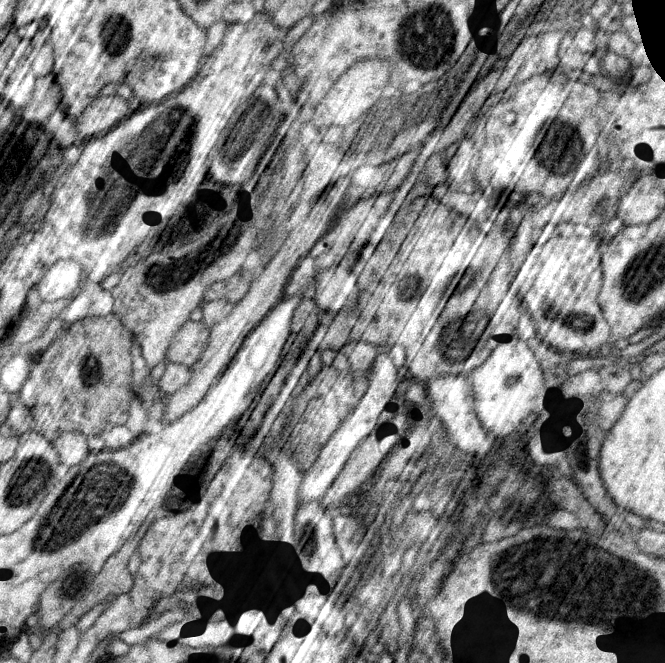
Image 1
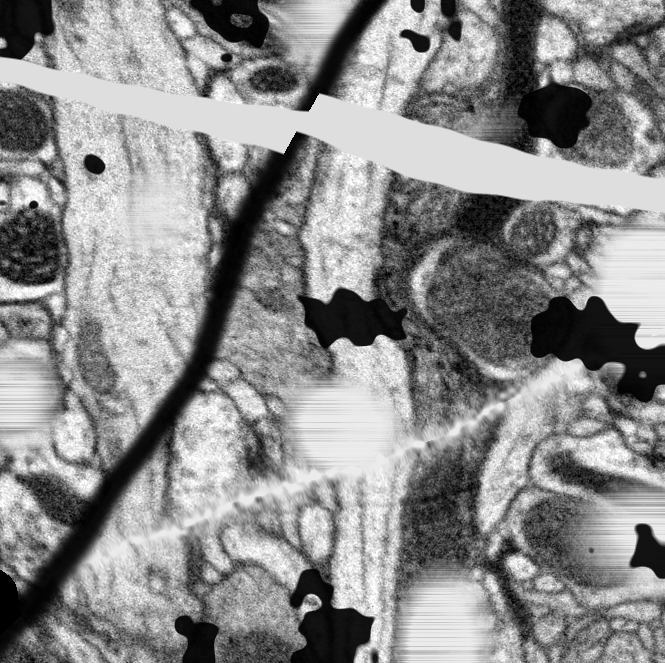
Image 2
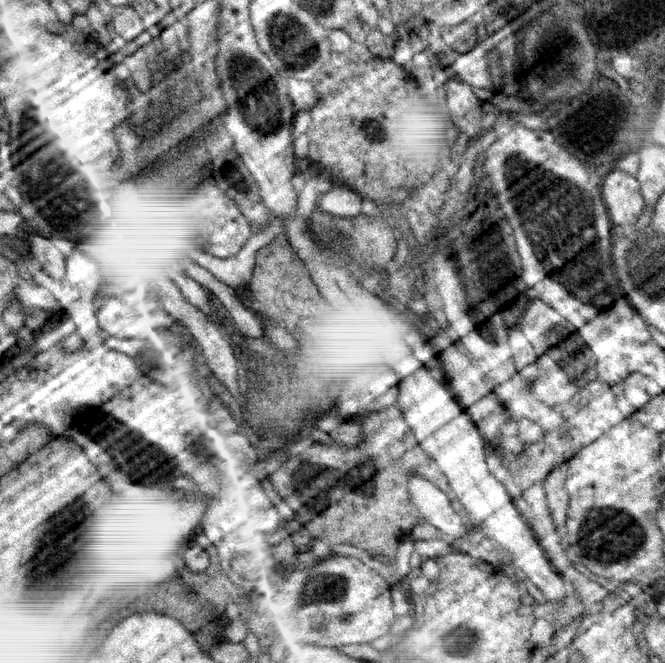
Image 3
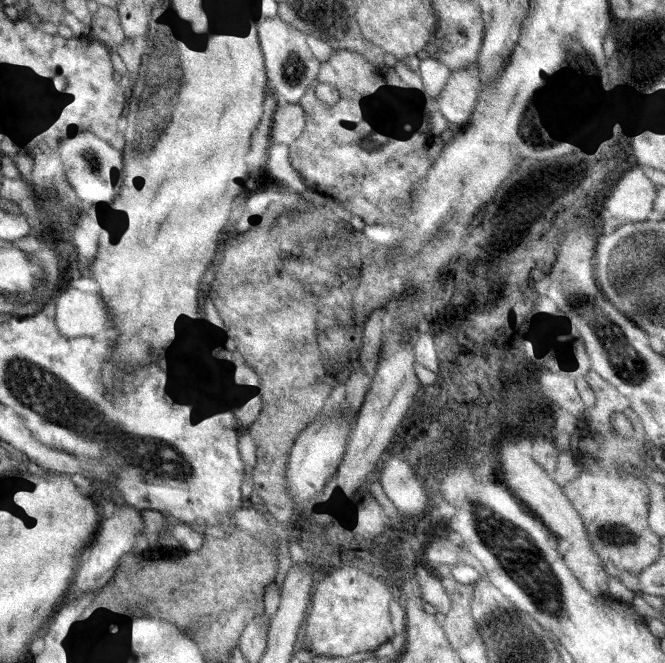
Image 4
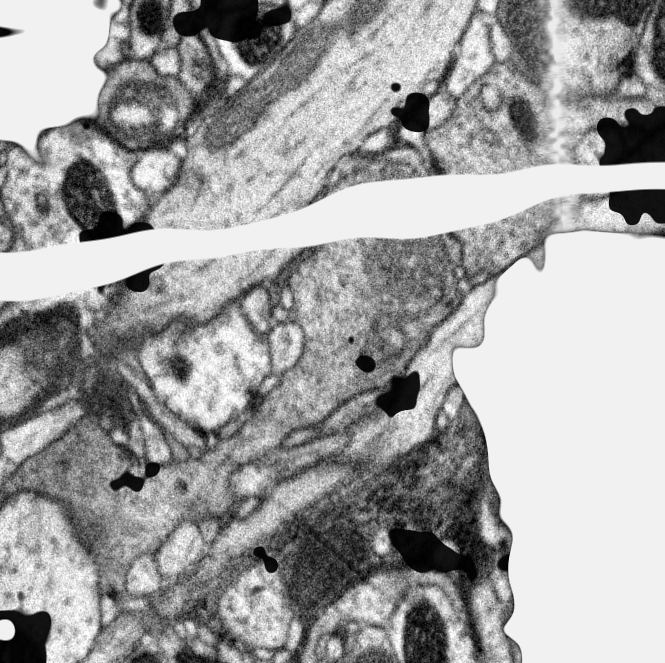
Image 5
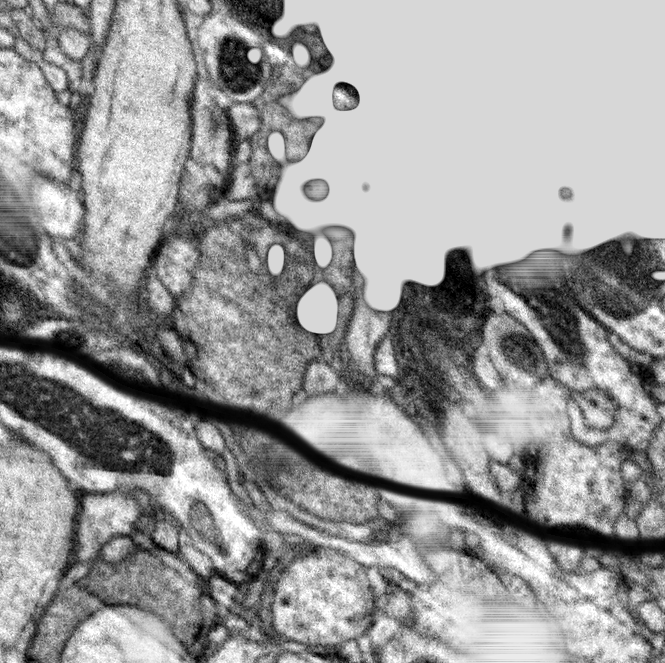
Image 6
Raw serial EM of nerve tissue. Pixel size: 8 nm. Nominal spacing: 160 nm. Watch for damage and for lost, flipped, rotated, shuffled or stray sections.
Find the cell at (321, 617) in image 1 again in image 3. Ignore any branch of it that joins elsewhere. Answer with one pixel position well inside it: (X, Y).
(32, 297)

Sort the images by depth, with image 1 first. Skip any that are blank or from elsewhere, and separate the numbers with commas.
1, 3, 6, 4, 5, 2

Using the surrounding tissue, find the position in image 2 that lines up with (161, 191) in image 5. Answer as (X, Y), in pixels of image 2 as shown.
(103, 430)

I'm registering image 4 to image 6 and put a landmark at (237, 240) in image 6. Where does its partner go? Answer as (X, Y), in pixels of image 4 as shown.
(286, 231)

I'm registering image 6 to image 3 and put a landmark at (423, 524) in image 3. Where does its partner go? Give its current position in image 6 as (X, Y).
(401, 511)

